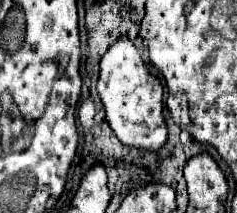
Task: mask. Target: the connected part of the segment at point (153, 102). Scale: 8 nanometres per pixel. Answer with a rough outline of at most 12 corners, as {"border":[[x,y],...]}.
{"border":[[121,37],[97,93],[123,145],[163,147],[163,87]]}

